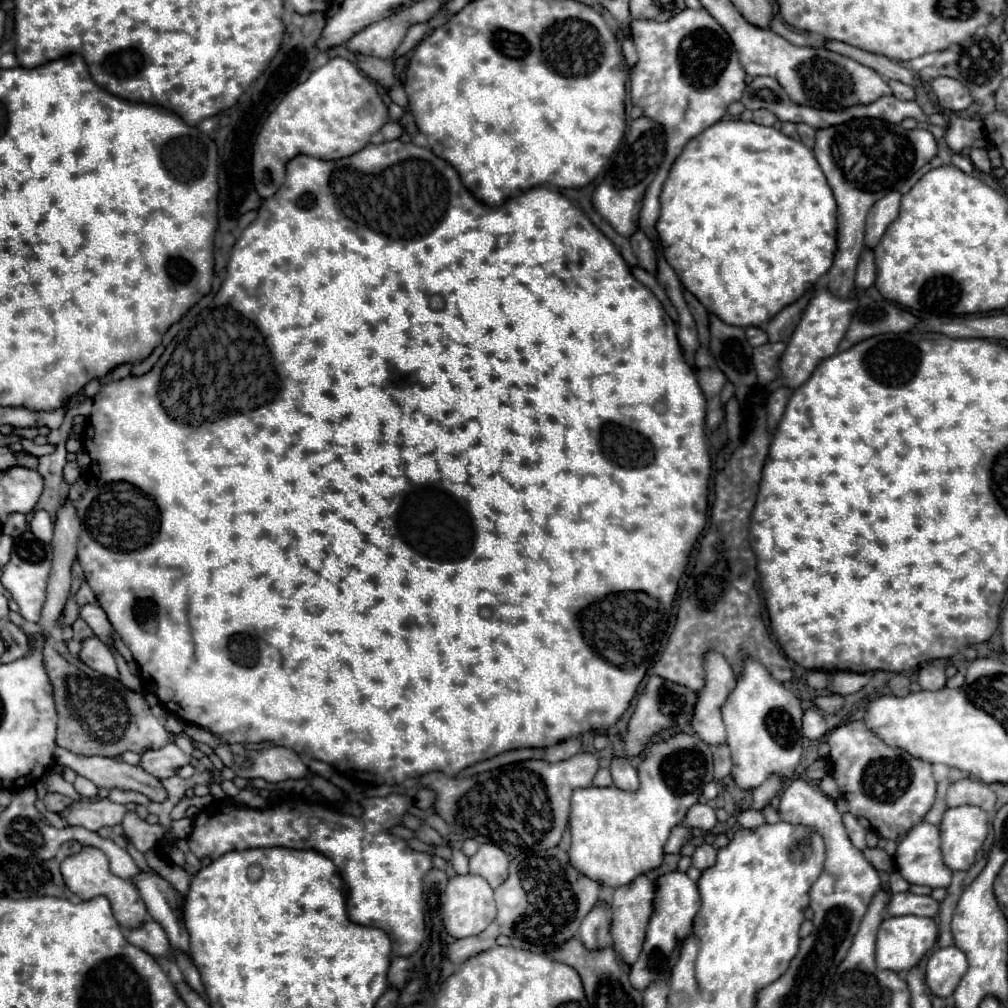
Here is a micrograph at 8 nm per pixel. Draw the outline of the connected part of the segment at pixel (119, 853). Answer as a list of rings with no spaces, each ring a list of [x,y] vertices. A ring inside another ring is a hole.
[[[92,833],[92,847],[102,849],[108,859],[110,859],[110,869],[114,875],[120,875],[122,879],[132,881],[132,875],[136,875],[136,871],[140,871],[140,867],[134,863],[134,859],[126,853],[126,849],[118,847],[114,841],[110,839],[102,839],[98,833]]]

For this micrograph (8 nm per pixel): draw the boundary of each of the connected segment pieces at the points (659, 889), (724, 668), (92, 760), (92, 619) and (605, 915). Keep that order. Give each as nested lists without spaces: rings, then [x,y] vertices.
[[[668,873],[656,881],[656,899],[654,899],[654,915],[648,925],[648,935],[640,953],[640,959],[630,967],[630,983],[638,991],[644,991],[648,983],[670,981],[672,967],[680,957],[680,943],[692,935],[692,919],[700,909],[700,893],[694,881],[688,879],[686,873]]]
[[[710,651],[706,655],[706,687],[698,693],[698,703],[694,709],[692,727],[700,739],[708,745],[724,745],[726,731],[722,723],[722,707],[736,687],[736,677],[732,667],[720,653]]]
[[[58,747],[56,749],[56,763],[62,765],[62,767],[68,767],[68,769],[74,769],[78,775],[90,779],[94,785],[98,787],[106,787],[108,791],[112,789],[122,789],[122,791],[138,791],[142,795],[146,795],[150,801],[156,801],[156,803],[162,803],[166,801],[168,793],[166,789],[162,787],[160,779],[152,777],[150,773],[146,773],[144,769],[136,767],[136,765],[128,765],[128,763],[122,763],[118,759],[106,759],[106,757],[82,757],[82,755],[74,755],[72,751],[68,749],[62,749]]]
[[[84,605],[80,609],[80,617],[92,627],[92,631],[96,633],[96,637],[108,645],[112,645],[110,633],[112,633],[112,625],[106,617],[106,613],[98,607],[98,605]]]
[[[602,903],[594,905],[594,909],[584,917],[580,925],[580,939],[588,949],[604,949],[608,947],[608,927],[610,927],[610,913],[602,907]]]

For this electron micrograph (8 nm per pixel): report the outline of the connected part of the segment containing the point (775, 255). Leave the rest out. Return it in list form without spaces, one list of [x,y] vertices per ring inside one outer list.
[[[722,119],[720,123],[714,123],[712,127],[704,129],[698,137],[690,139],[684,151],[680,153],[680,157],[674,161],[670,175],[660,193],[660,217],[656,223],[656,231],[660,235],[664,255],[670,267],[676,271],[682,285],[708,311],[712,311],[716,317],[720,317],[728,325],[736,325],[736,327],[764,325],[780,309],[798,301],[808,291],[808,287],[812,287],[832,267],[832,255],[836,251],[836,201],[818,161],[814,159],[814,153],[802,141],[796,141],[774,127],[764,127],[752,121],[744,123],[740,119]]]

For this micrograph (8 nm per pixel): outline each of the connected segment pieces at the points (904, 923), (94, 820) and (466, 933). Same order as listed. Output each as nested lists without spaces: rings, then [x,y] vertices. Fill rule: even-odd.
[[[918,915],[888,917],[882,921],[876,937],[876,967],[890,969],[896,973],[910,971],[934,947],[936,939],[938,939],[938,927],[930,917],[918,917]]]
[[[110,799],[76,801],[60,815],[68,821],[68,825],[78,825],[88,831],[98,831],[100,827],[112,827],[116,823],[122,823],[122,815],[126,815],[126,807],[112,803]]]
[[[456,875],[448,881],[448,887],[444,891],[444,929],[448,935],[460,939],[482,933],[496,917],[496,903],[494,893],[490,893],[490,885],[480,875]]]

